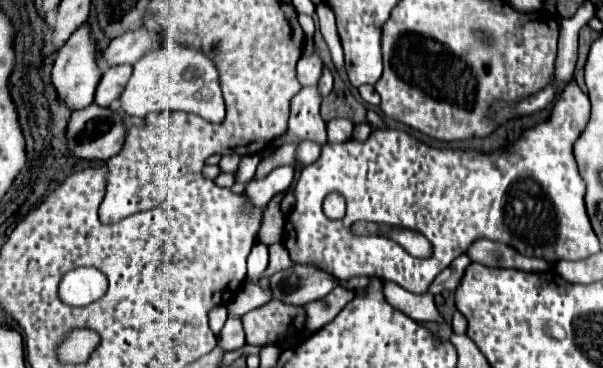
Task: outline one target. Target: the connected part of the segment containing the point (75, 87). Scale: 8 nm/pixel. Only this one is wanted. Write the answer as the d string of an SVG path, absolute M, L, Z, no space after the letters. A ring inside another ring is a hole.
M82 25L68 41L66 45L60 49L56 61L54 61L54 67L52 67L52 85L58 93L58 99L70 109L70 111L78 111L78 109L84 109L88 107L92 101L94 101L94 91L96 91L96 85L102 77L102 71L96 63L96 53L94 53L94 41L92 41L92 35L90 35L90 29L88 25Z

